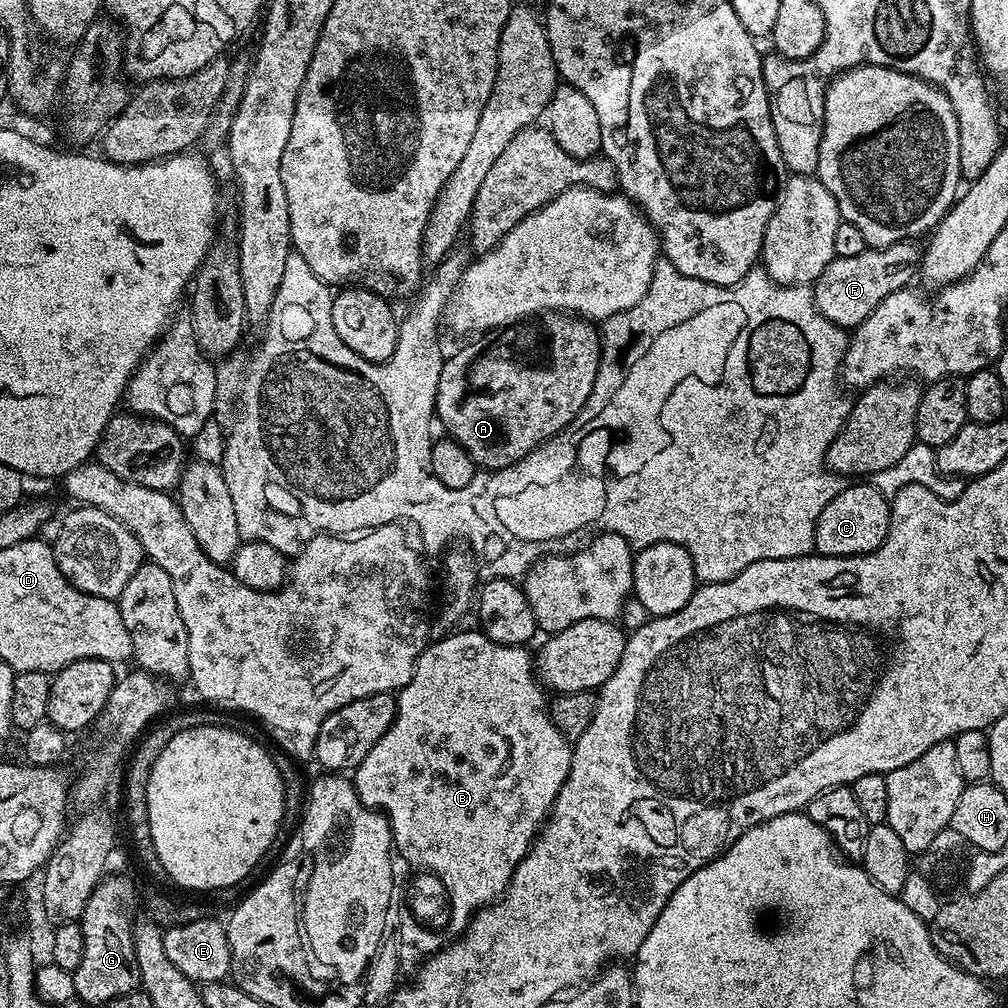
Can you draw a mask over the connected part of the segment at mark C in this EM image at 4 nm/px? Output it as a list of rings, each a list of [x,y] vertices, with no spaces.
[[[875,483],[841,487],[818,518],[815,551],[821,556],[866,556],[880,549],[882,542],[888,537],[888,527],[891,524],[889,497],[882,495]]]

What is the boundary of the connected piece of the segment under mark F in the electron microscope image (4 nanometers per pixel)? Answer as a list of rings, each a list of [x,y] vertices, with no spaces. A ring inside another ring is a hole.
[[[905,242],[903,244],[891,244],[885,248],[865,248],[862,254],[854,254],[854,258],[842,258],[837,256],[822,270],[822,274],[817,278],[814,285],[814,295],[816,297],[816,308],[825,316],[831,324],[845,330],[855,330],[863,320],[870,318],[870,314],[879,306],[890,294],[898,290],[909,287],[917,275],[922,259],[921,249],[915,248],[915,243]]]

